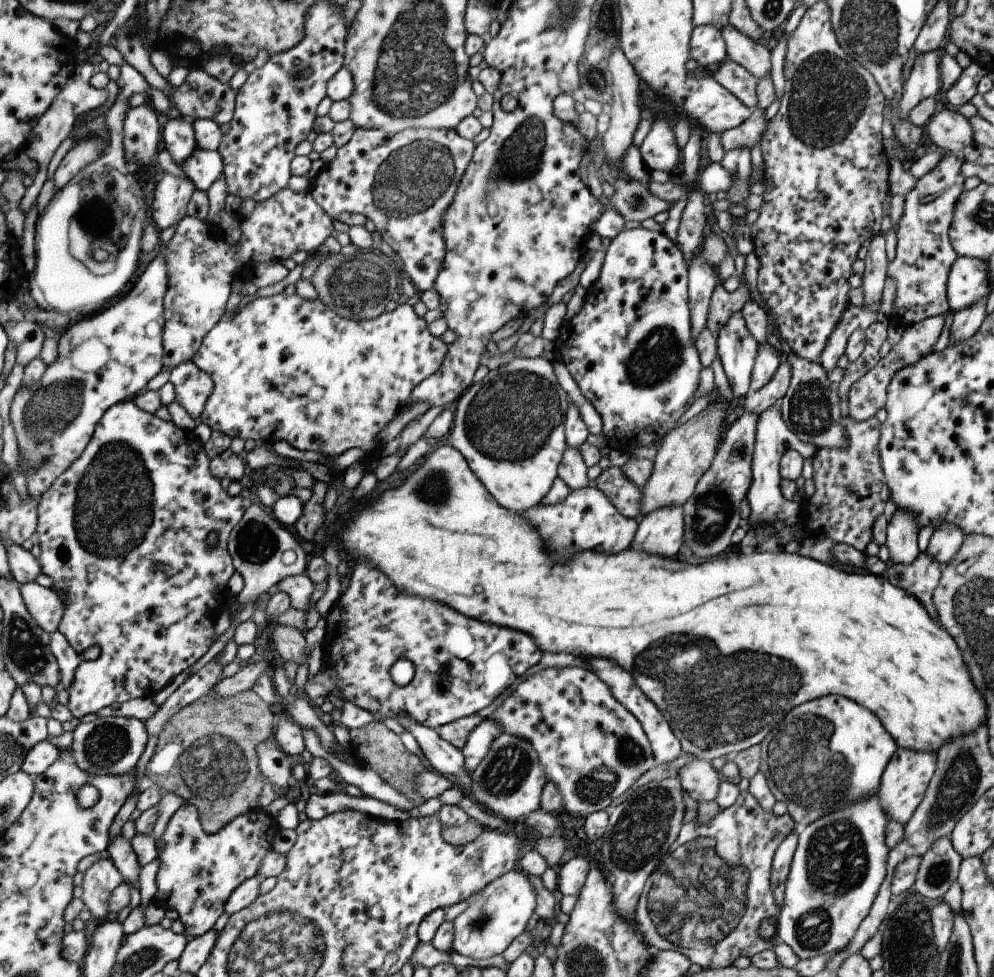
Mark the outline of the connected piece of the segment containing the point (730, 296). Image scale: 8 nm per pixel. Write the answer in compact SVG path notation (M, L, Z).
M741 280L733 293L727 293L722 282L712 290L706 314L706 327L711 332L718 332L728 322L729 318L741 310L747 297L751 297L747 284Z

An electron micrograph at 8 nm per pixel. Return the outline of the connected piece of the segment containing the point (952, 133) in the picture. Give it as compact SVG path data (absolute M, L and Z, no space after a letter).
M950 108L938 109L923 127L938 150L957 152L974 143L969 121Z

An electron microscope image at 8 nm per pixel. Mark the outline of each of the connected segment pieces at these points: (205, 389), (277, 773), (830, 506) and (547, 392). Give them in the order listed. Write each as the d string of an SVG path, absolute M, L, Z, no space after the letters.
M189 360L175 365L170 370L168 381L173 385L174 400L177 404L191 418L200 416L214 387L211 377Z
M273 734L256 746L258 769L265 777L266 782L282 788L287 785L291 775L291 764L287 755L278 747Z
M875 320L864 330L864 349L846 366L844 377L838 382L836 389L840 408L838 423L841 425L846 445L837 448L818 447L812 454L811 480L814 491L806 499L809 511L803 518L813 526L813 532L823 534L832 540L834 545L847 545L862 553L865 546L872 541L873 521L877 515L882 514L890 492L878 455L880 423L874 416L864 421L850 419L846 412L847 394L850 386L873 368L880 359L879 346L886 338L886 328L887 326Z
M514 357L512 360L507 362L505 365L501 365L500 367L497 367L492 370L488 370L487 374L479 380L479 382L471 383L463 393L460 394L459 398L455 400L455 402L452 405L452 409L454 411L454 417L452 420L452 427L451 430L449 430L448 434L445 436L444 442L448 444L449 446L452 446L455 450L458 450L465 459L465 462L467 463L467 466L469 467L469 470L473 471L473 474L479 479L479 482L485 487L485 490L497 501L497 504L499 506L502 506L505 510L508 510L512 513L519 513L521 511L527 510L530 506L536 505L540 502L540 500L545 496L545 493L549 490L549 487L551 486L551 483L553 482L553 479L556 477L556 468L559 464L559 461L561 460L563 449L567 447L566 440L564 437L564 426L562 425L565 420L565 413L569 398L567 396L567 393L559 386L559 383L557 382L556 376L553 372L552 362L545 360L545 358L542 357L535 357L535 358L523 358L523 357Z

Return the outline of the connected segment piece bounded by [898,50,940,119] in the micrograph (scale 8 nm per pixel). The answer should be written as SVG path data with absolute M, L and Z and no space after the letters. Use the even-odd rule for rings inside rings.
M930 50L917 55L912 68L902 84L902 97L898 102L898 115L906 119L915 104L927 97L933 97L939 88L938 62L940 50Z

